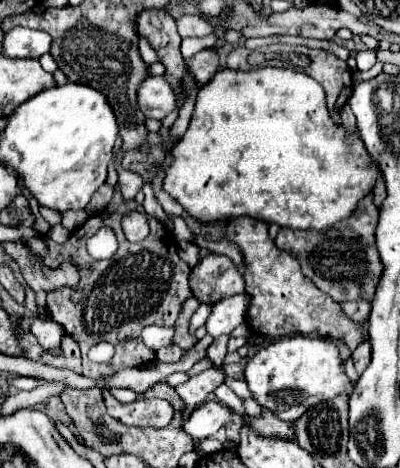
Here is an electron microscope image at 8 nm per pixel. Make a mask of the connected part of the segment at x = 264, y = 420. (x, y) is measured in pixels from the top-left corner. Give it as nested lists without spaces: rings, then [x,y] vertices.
[[[261,407],[261,417],[249,417],[249,427],[257,433],[263,433],[265,437],[277,437],[277,439],[295,439],[293,423],[285,423],[277,419],[269,409]]]

